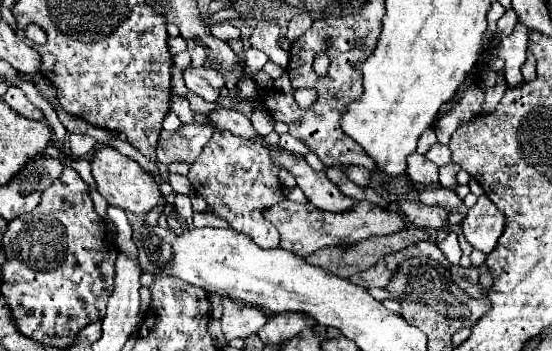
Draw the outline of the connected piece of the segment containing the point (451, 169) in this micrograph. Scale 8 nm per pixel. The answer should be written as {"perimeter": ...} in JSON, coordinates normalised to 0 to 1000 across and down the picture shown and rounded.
{"perimeter":[[[813,462],[810,473],[795,479],[795,519],[799,519],[799,530],[821,536],[824,530],[824,496],[828,496],[828,484],[832,484],[828,462]]]}

